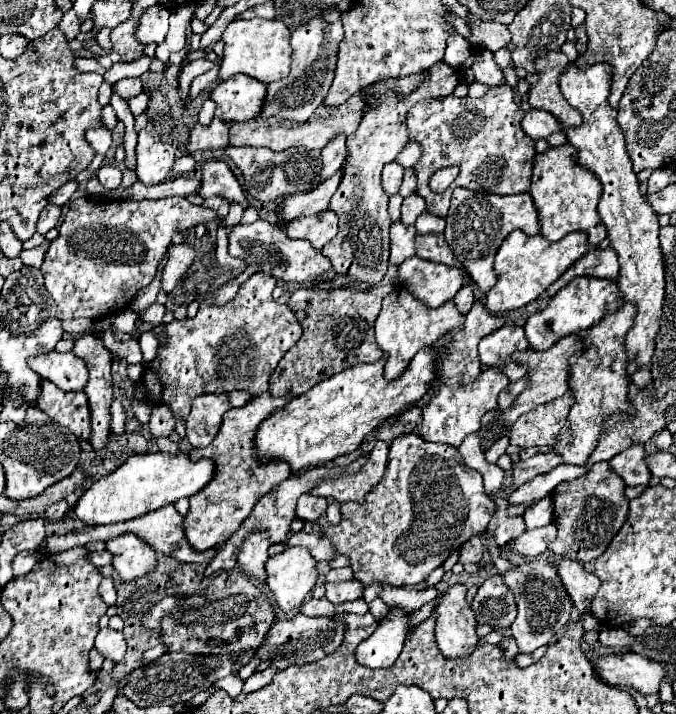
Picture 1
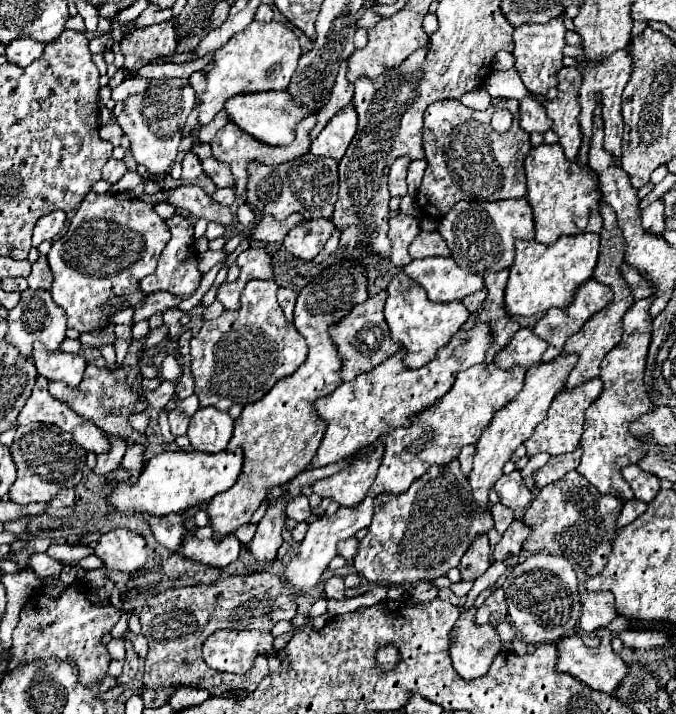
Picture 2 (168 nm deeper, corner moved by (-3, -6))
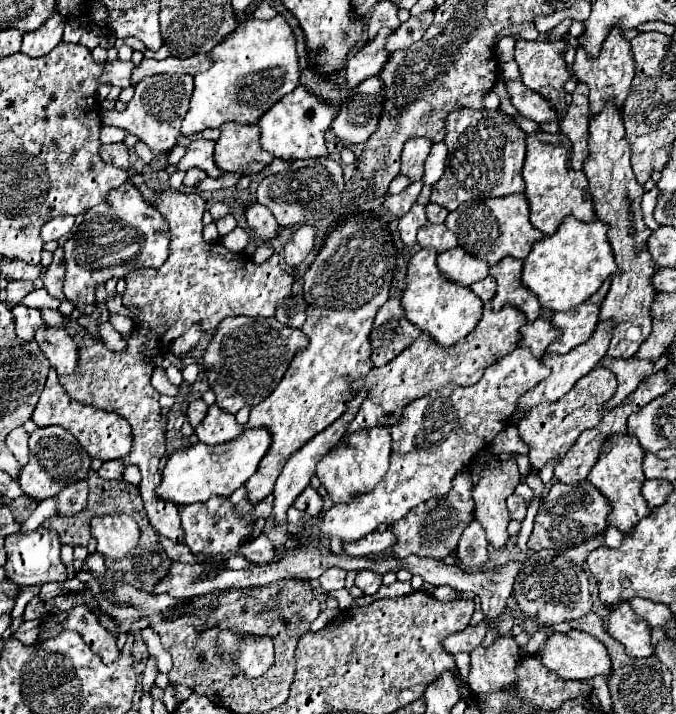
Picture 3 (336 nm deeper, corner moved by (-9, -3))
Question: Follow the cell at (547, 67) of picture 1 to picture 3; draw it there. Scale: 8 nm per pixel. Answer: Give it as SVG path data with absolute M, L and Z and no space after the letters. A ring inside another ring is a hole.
M577 83L573 91L573 101L567 107L567 113L561 117L561 133L569 137L573 143L573 169L583 169L583 161L587 157L587 127L589 127L589 91L585 83Z

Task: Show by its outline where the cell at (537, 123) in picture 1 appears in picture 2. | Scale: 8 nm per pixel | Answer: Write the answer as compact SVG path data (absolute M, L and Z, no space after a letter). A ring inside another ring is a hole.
M525 96L519 100L519 114L521 114L521 128L527 130L529 134L533 132L547 132L551 128L551 118L547 116L545 106L535 98L535 96Z

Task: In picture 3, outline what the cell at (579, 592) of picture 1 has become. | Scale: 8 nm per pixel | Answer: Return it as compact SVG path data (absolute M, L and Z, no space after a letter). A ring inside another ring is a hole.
M627 601L615 603L607 615L607 633L625 645L631 657L649 657L651 649L651 627L645 619L635 615Z

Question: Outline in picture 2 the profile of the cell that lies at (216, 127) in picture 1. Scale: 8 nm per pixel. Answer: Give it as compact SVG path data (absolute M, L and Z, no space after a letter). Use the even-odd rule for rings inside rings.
M187 152L185 158L183 158L183 174L181 174L181 180L187 180L187 182L195 180L197 176L201 176L199 170L201 170L201 164L197 162L197 156L193 156L191 152Z

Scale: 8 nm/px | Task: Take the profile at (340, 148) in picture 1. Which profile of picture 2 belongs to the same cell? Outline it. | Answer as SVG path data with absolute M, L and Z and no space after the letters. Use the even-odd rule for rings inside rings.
M349 102L321 130L317 140L311 144L311 152L315 156L331 156L331 158L341 160L355 132L357 132L357 112L355 112L353 102Z

